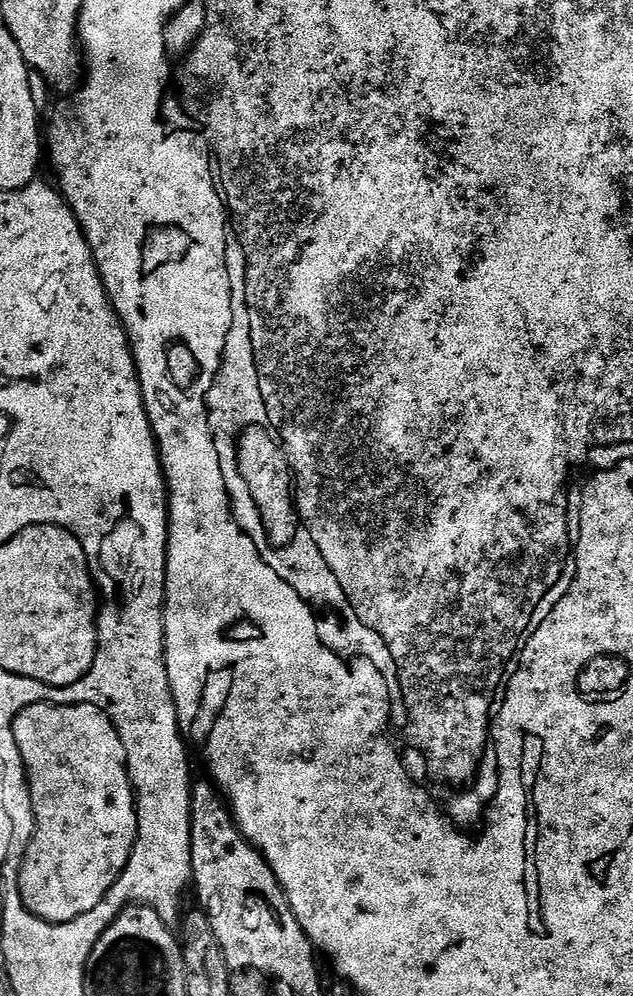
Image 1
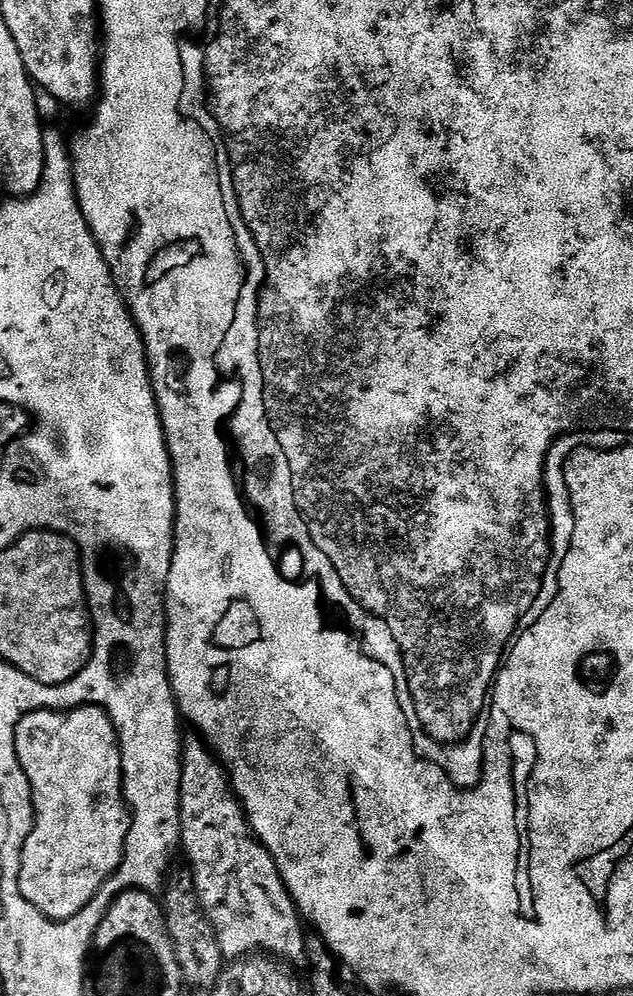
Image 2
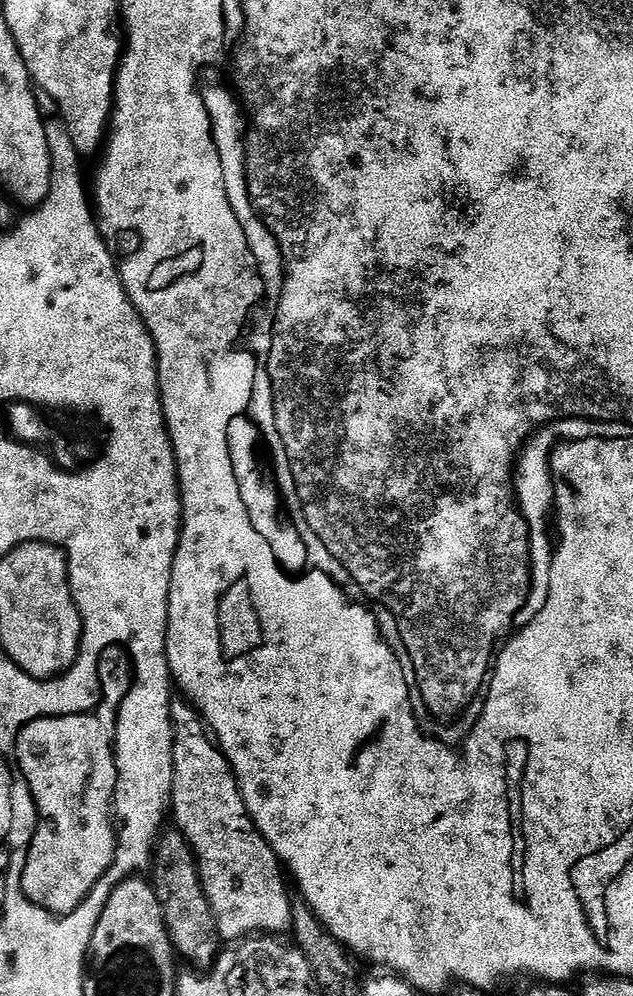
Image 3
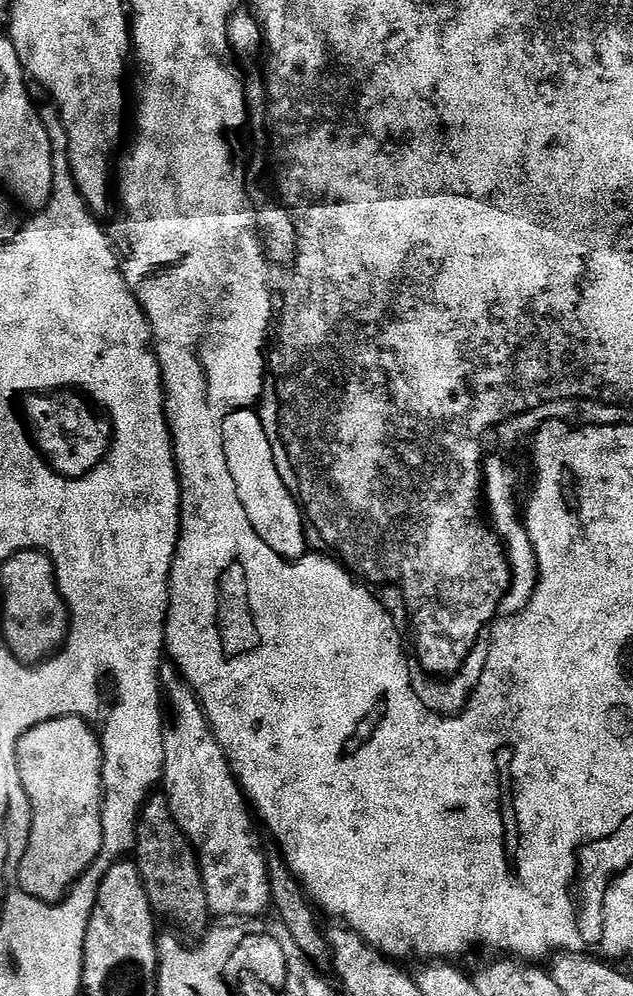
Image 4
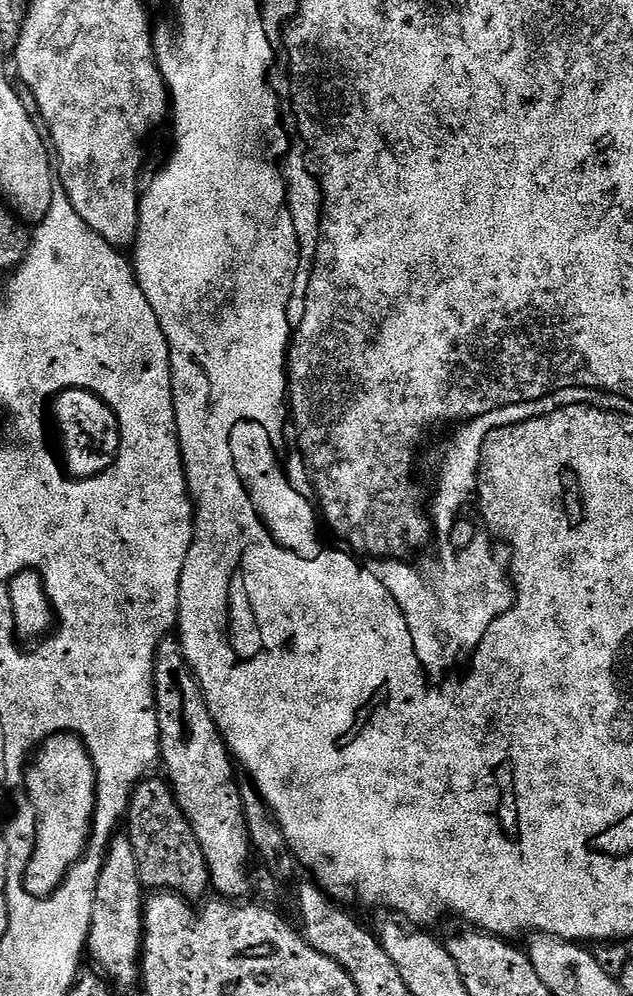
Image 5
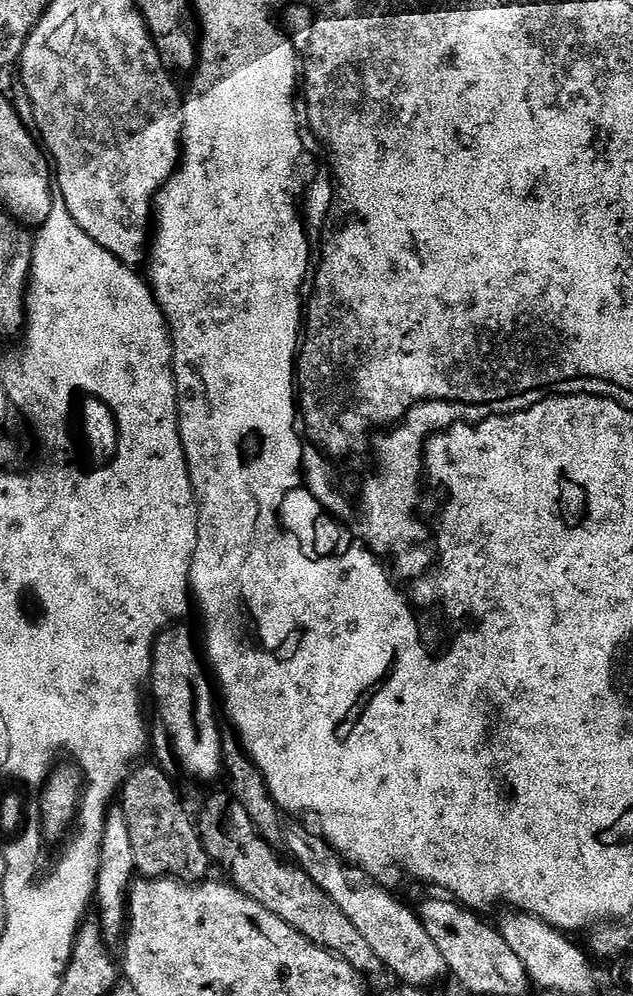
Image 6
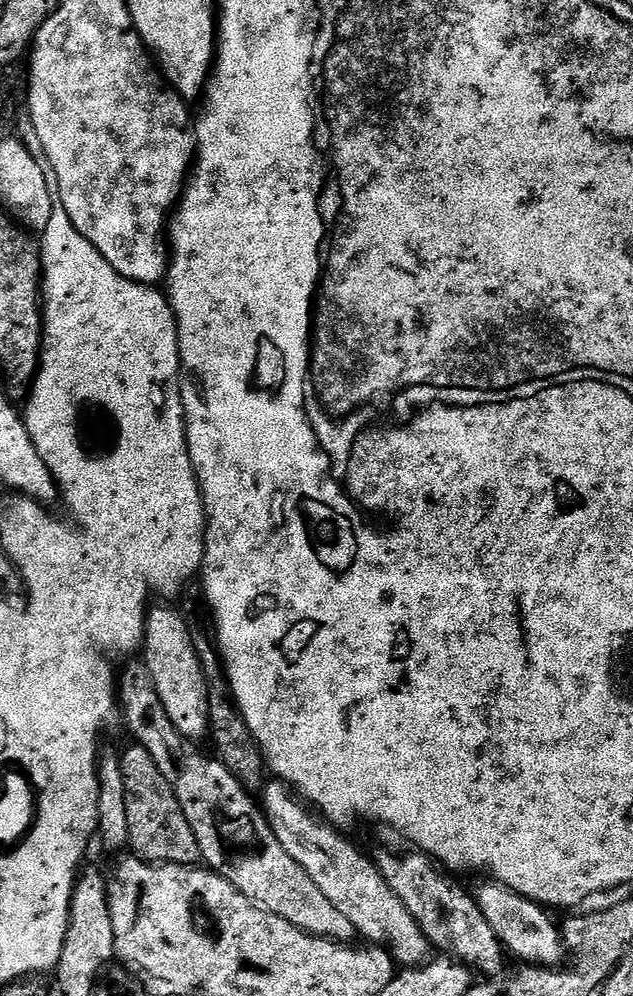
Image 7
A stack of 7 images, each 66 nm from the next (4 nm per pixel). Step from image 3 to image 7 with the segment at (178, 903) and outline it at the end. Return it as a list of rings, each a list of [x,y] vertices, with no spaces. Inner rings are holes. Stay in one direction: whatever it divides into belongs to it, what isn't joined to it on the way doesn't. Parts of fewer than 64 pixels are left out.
[[[129,743],[125,752],[119,753],[122,766],[122,778],[126,782],[126,823],[129,827],[127,847],[133,848],[139,859],[149,864],[183,864],[196,866],[201,863],[198,840],[194,838],[194,830],[190,830],[190,822],[186,822],[186,814],[182,814],[182,806],[166,778],[162,778],[162,770],[150,758],[150,754],[141,744]]]

